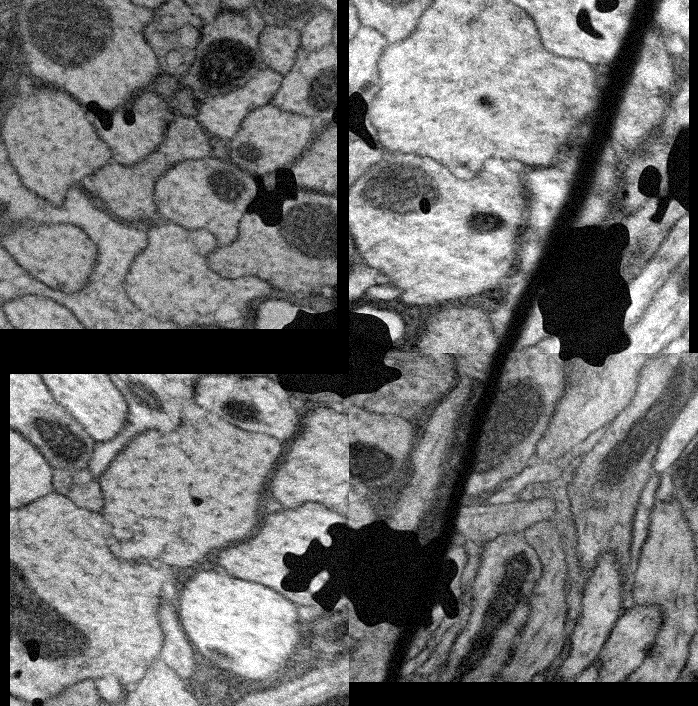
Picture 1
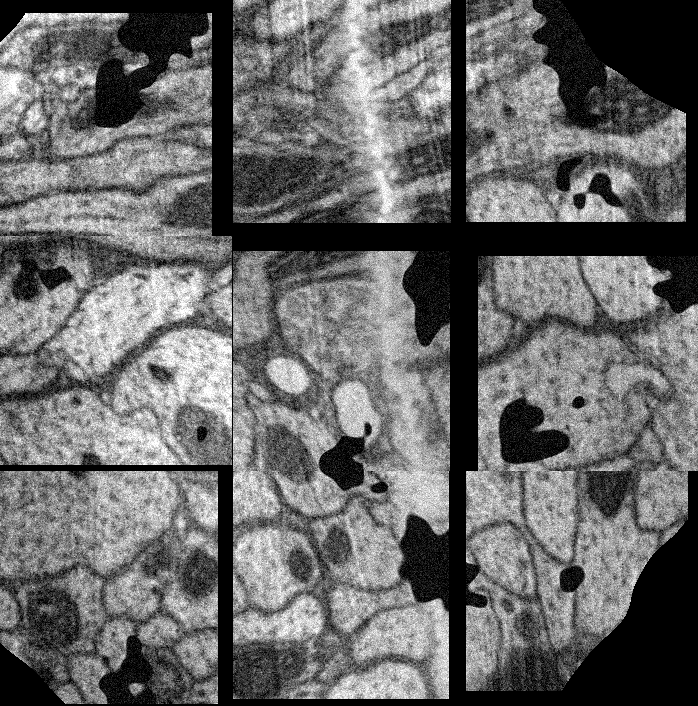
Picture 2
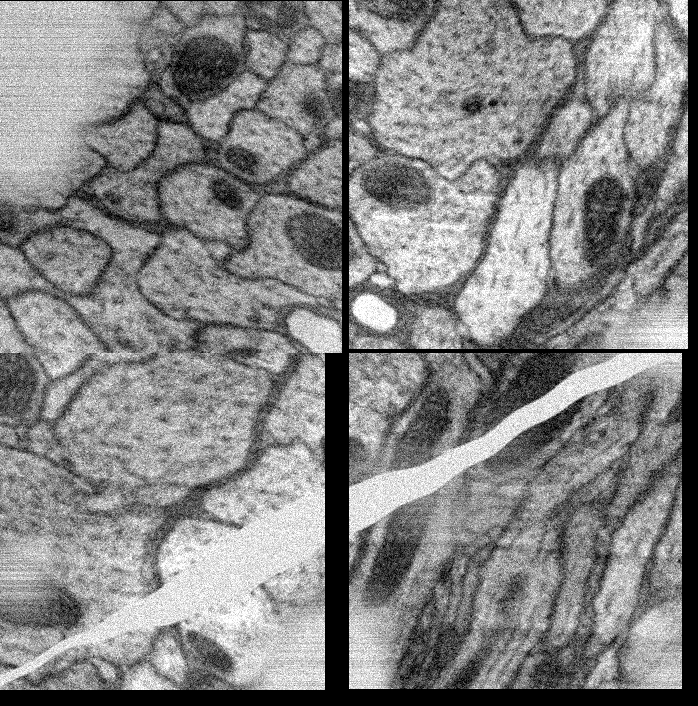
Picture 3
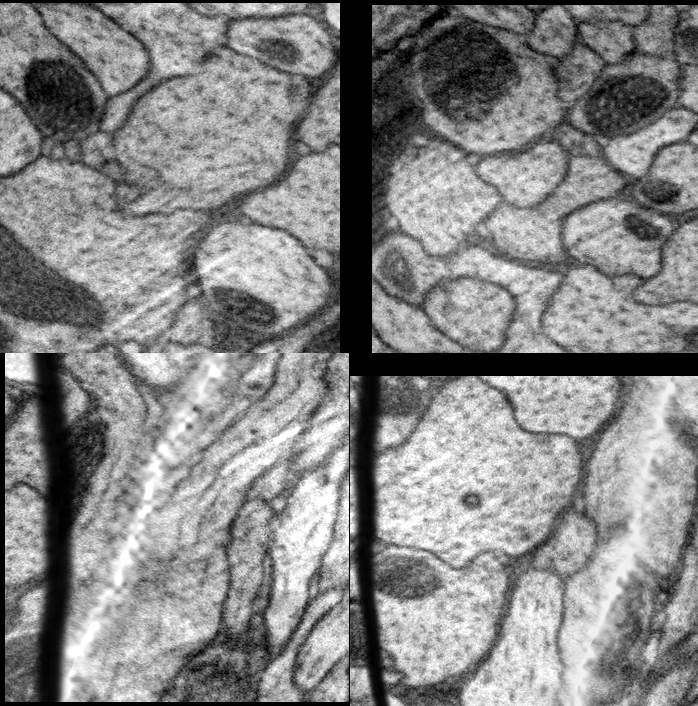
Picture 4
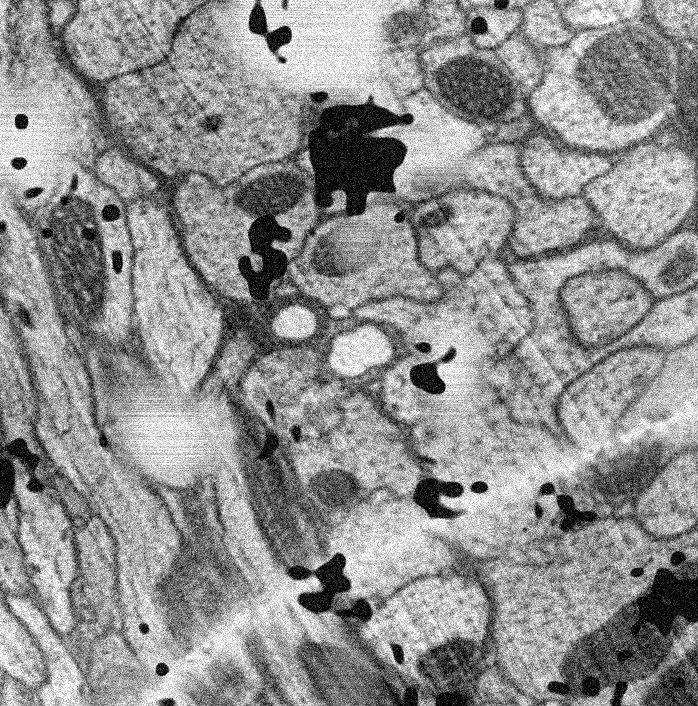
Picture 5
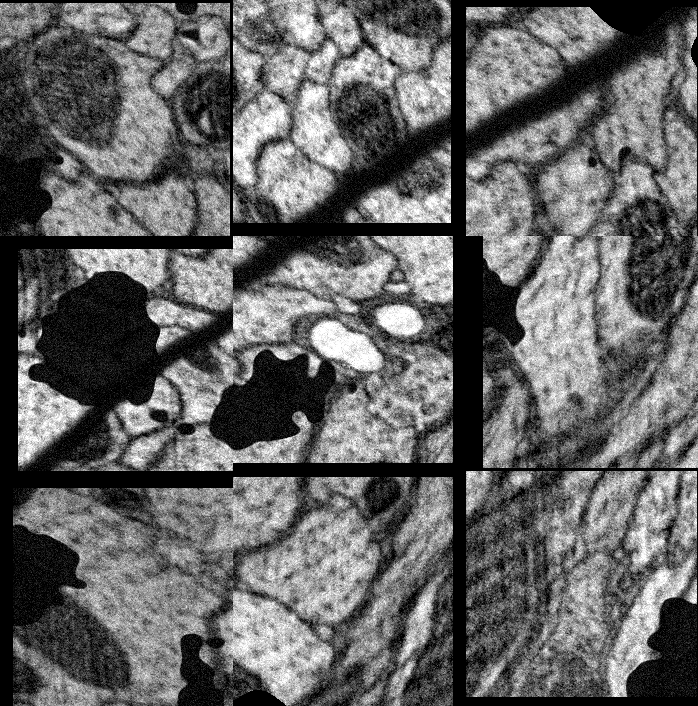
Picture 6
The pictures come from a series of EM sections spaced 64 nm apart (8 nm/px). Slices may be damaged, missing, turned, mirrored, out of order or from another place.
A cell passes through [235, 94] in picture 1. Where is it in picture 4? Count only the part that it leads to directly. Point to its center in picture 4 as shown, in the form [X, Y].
[630, 155]

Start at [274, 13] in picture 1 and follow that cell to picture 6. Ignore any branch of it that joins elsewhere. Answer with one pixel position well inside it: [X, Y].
[292, 8]

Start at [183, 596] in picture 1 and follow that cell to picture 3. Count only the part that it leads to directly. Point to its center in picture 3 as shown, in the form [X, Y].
[227, 626]

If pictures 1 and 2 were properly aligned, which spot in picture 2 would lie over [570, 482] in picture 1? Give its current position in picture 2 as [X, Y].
[254, 99]

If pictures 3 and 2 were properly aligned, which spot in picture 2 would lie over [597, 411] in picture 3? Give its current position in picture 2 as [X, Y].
[172, 169]

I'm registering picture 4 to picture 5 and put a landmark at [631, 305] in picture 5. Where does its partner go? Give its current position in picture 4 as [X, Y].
[455, 321]

